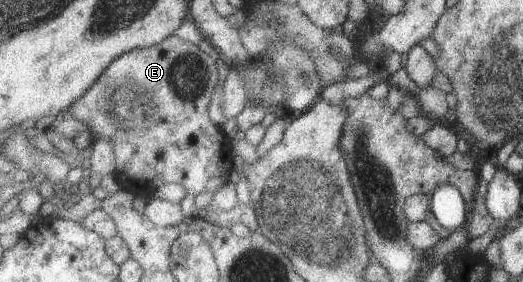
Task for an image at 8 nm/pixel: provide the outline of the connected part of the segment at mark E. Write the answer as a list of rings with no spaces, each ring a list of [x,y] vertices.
[[[176,35],[166,38],[162,43],[149,48],[136,48],[135,50],[124,53],[116,61],[112,62],[112,65],[104,71],[103,75],[95,81],[94,85],[84,95],[75,101],[74,105],[69,107],[69,111],[72,112],[76,118],[80,118],[91,128],[94,141],[109,140],[113,143],[115,149],[115,156],[117,159],[117,168],[114,173],[114,177],[120,188],[130,190],[132,193],[144,197],[153,197],[156,195],[160,187],[168,184],[180,184],[184,185],[190,194],[198,195],[207,191],[209,194],[215,193],[216,190],[224,187],[230,179],[230,173],[235,169],[235,163],[230,157],[224,155],[224,145],[229,143],[229,139],[224,137],[224,133],[216,127],[216,123],[212,121],[211,114],[209,113],[209,105],[213,98],[213,91],[218,85],[218,66],[216,65],[215,58],[202,51],[202,48],[198,47],[198,44],[185,41]]]

